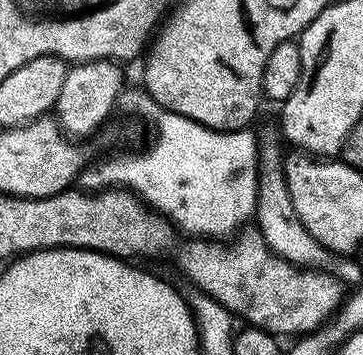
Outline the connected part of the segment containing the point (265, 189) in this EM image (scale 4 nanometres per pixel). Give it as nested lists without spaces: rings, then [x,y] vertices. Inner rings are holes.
[[[271,126],[265,127],[262,132],[258,133],[257,141],[259,143],[259,204],[257,207],[257,230],[264,238],[265,245],[272,253],[279,258],[283,258],[292,265],[304,268],[323,268],[327,265],[329,252],[321,243],[314,238],[312,234],[301,224],[301,220],[297,216],[297,212],[293,208],[293,200],[289,196],[289,188],[287,187],[287,178],[283,175],[283,160],[285,150],[282,150],[283,145],[278,129]]]

